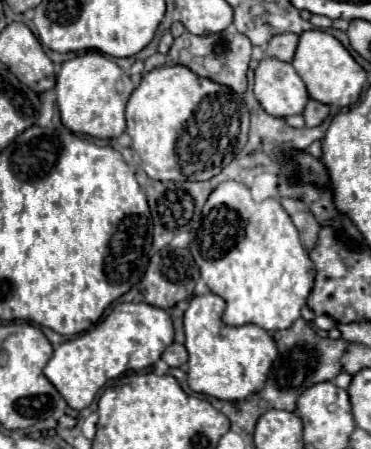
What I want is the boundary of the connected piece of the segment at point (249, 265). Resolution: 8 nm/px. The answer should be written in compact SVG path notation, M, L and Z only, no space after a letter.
M224 181L210 193L202 213L202 227L196 233L200 255L192 257L210 291L226 301L222 321L232 327L254 323L266 331L290 327L306 305L316 267L280 201L256 203L246 185Z

